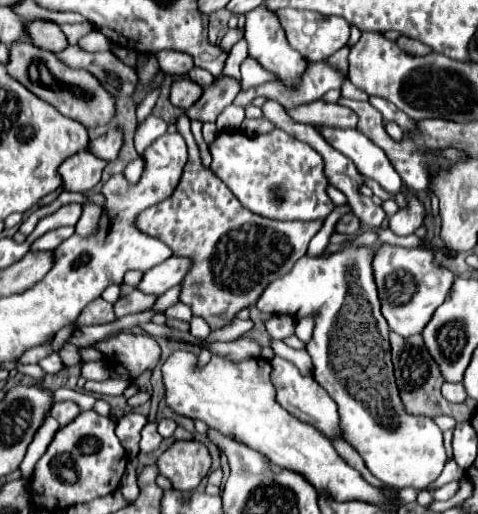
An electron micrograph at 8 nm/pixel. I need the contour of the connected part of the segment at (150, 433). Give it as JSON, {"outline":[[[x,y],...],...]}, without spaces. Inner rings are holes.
{"outline":[[[148,421],[147,426],[144,426],[141,431],[140,452],[149,454],[149,452],[157,450],[162,440],[163,438],[157,431],[157,423],[155,421]]]}

